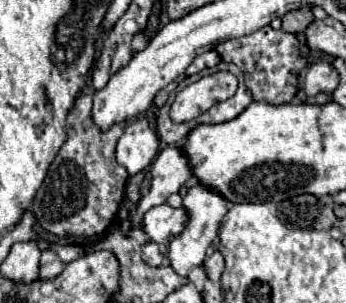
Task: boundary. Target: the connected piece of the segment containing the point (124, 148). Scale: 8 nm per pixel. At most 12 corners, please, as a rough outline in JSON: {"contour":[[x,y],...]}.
{"contour":[[145,118],[129,122],[117,162],[129,176],[153,162],[159,138]]}

